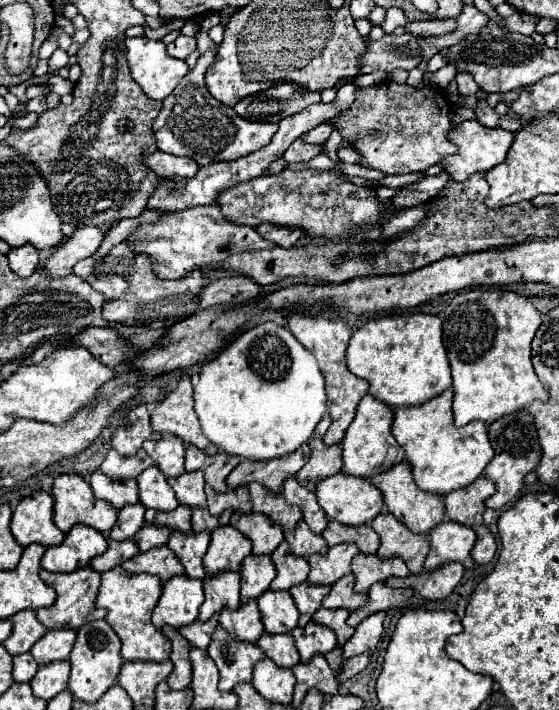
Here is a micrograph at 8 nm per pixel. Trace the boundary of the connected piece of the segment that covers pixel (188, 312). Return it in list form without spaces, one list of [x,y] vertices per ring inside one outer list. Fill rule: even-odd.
[[[144,254],[136,256],[132,274],[126,276],[130,290],[118,300],[106,302],[102,316],[108,322],[120,322],[126,326],[148,326],[148,328],[170,328],[176,322],[192,316],[200,308],[200,292],[206,286],[202,270],[194,270],[190,276],[180,280],[160,280],[152,270],[152,260]]]

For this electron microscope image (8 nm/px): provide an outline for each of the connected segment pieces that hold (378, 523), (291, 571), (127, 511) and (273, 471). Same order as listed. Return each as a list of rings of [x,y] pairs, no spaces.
[[[380,514],[372,520],[374,532],[380,536],[380,548],[376,552],[378,558],[396,558],[402,556],[412,574],[420,574],[424,570],[424,558],[428,554],[428,536],[414,534],[404,528],[392,514]]]
[[[286,540],[270,554],[270,558],[272,558],[272,562],[274,562],[276,570],[278,570],[276,578],[270,584],[270,590],[274,590],[274,592],[290,590],[292,586],[302,584],[302,580],[308,578],[310,566],[308,566],[306,558],[292,556],[288,552],[288,542]]]
[[[128,504],[118,512],[118,522],[116,528],[110,530],[108,538],[122,542],[122,540],[132,540],[136,532],[144,526],[144,512],[146,508],[142,504]]]
[[[302,444],[302,448],[292,452],[292,456],[282,456],[280,460],[262,460],[262,462],[244,460],[238,464],[238,468],[232,470],[226,484],[228,488],[236,490],[238,486],[248,486],[252,482],[258,482],[270,492],[280,494],[284,480],[292,478],[308,462],[308,456],[310,448],[308,444]]]

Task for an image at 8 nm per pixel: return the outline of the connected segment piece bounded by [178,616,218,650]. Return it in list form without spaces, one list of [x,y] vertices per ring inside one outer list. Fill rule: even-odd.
[[[212,616],[208,622],[198,622],[196,620],[194,624],[190,624],[186,628],[180,628],[178,632],[190,642],[190,646],[206,650],[212,642],[212,634],[214,634],[216,626],[218,626],[218,616]]]

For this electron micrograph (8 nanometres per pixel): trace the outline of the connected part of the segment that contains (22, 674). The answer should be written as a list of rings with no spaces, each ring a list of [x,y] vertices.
[[[32,654],[14,656],[14,682],[30,682],[38,672],[38,664],[34,662]]]

